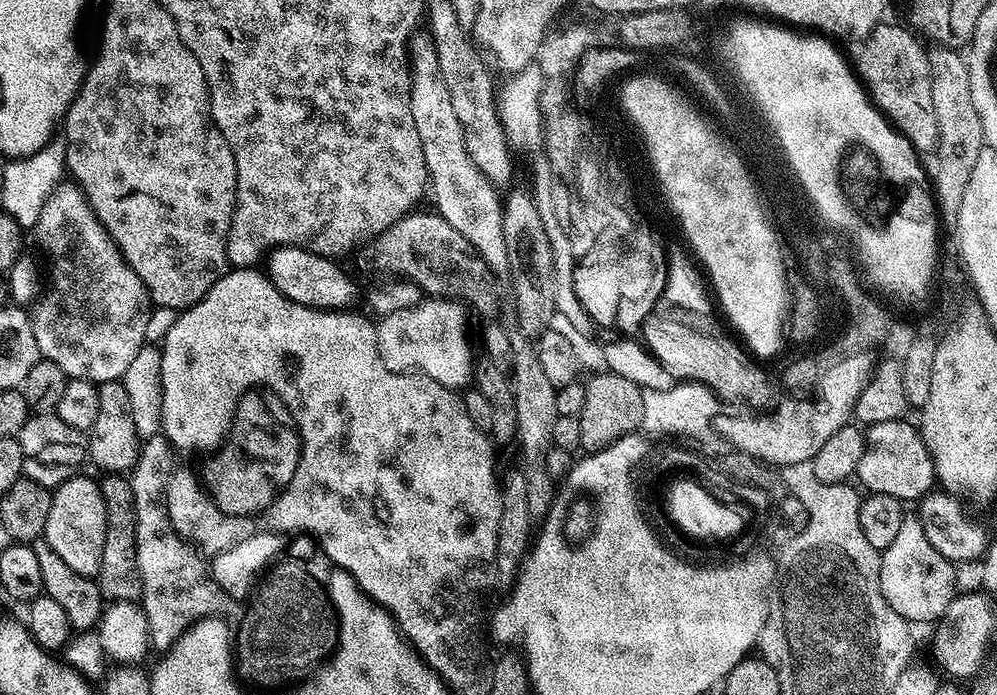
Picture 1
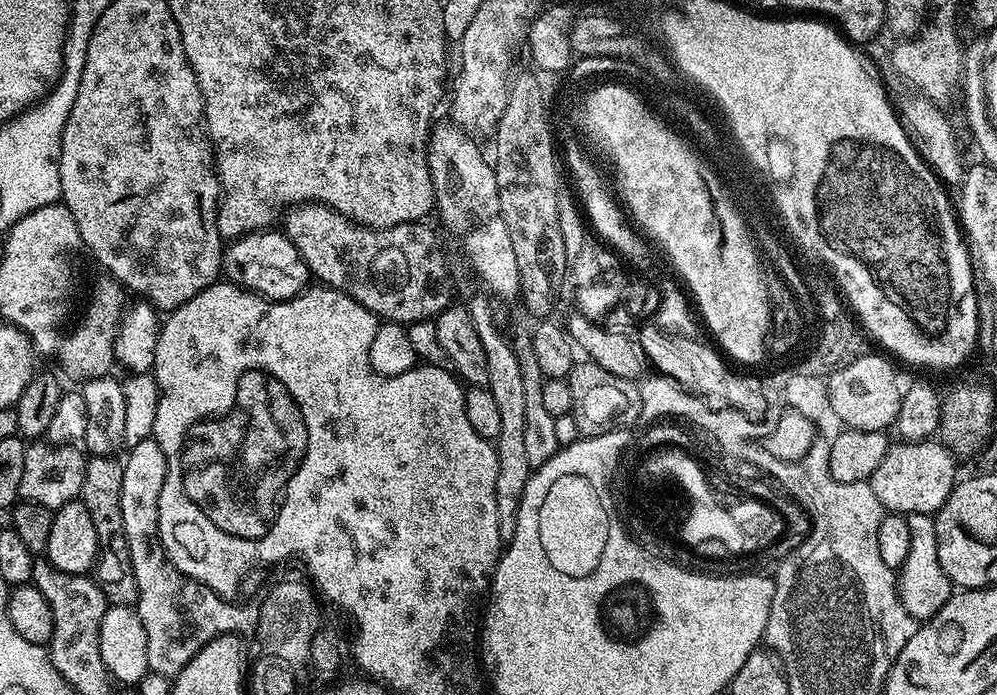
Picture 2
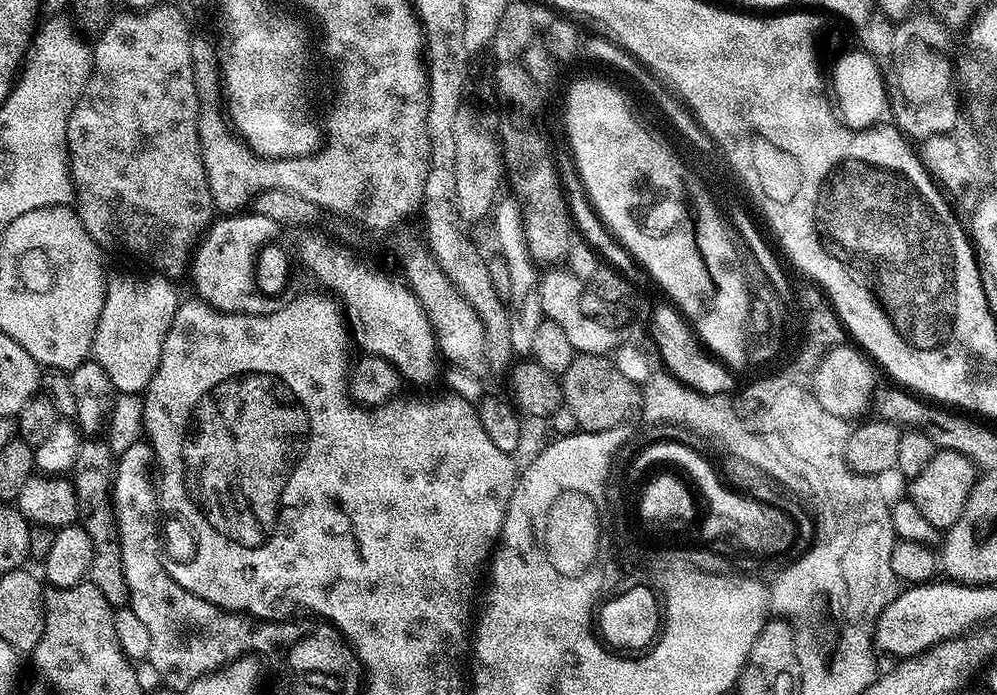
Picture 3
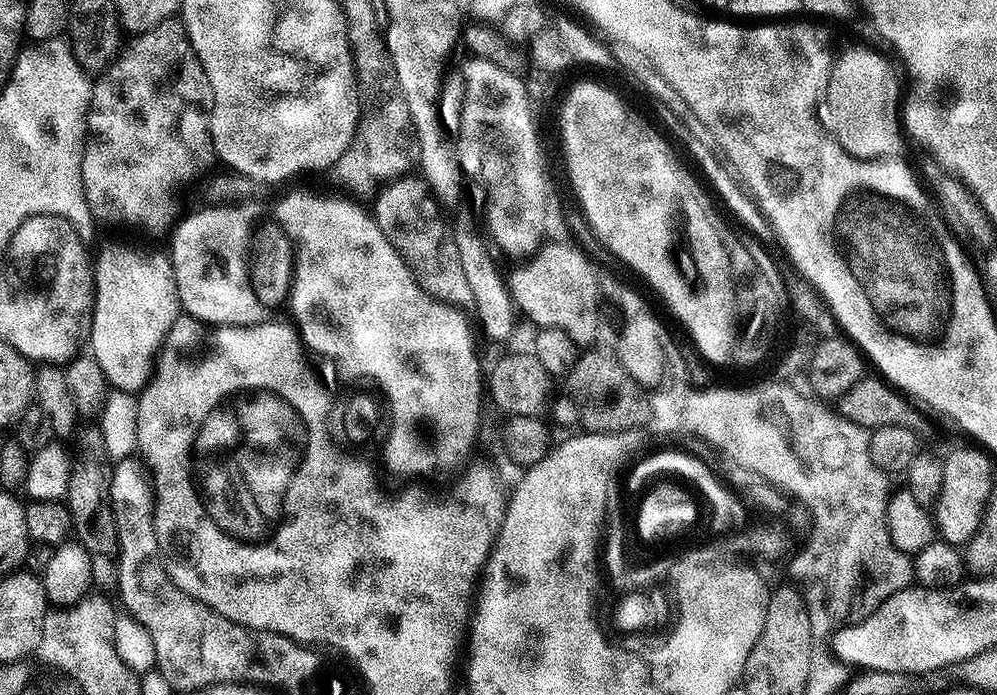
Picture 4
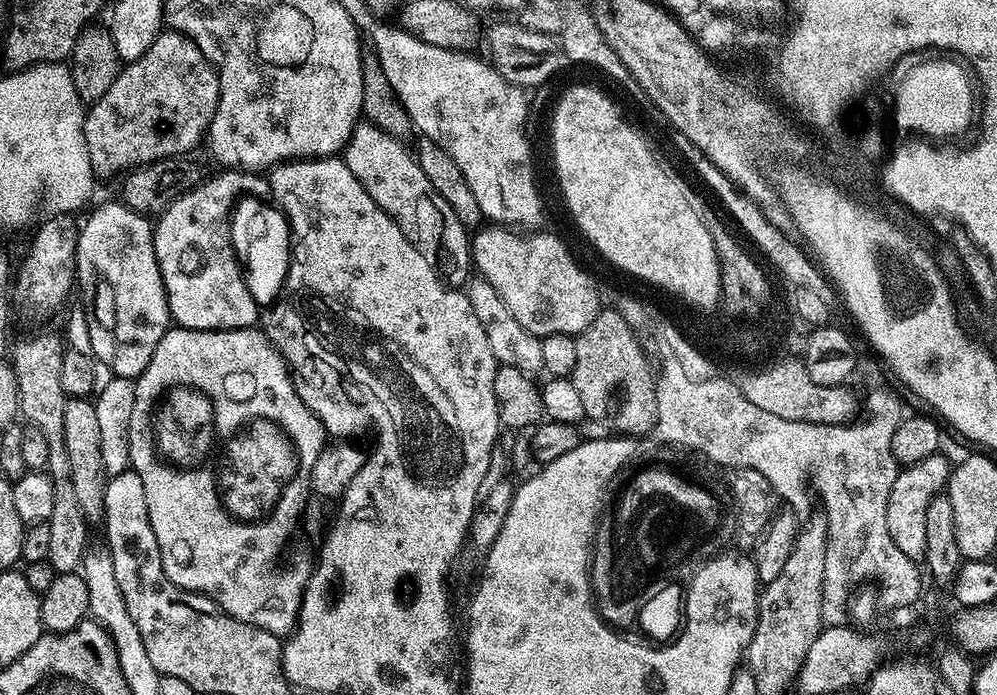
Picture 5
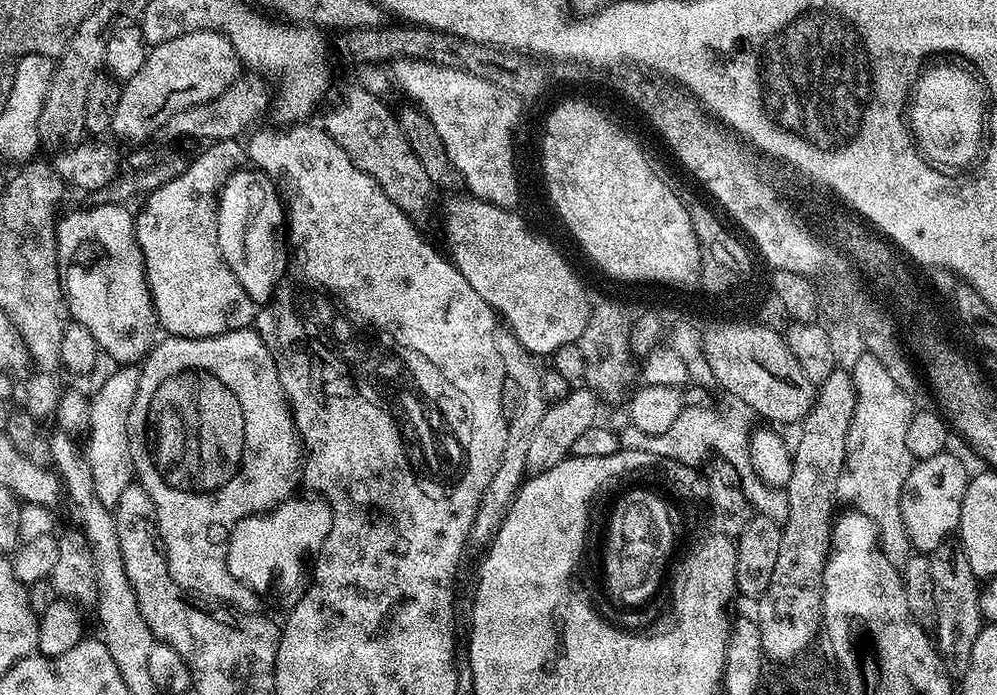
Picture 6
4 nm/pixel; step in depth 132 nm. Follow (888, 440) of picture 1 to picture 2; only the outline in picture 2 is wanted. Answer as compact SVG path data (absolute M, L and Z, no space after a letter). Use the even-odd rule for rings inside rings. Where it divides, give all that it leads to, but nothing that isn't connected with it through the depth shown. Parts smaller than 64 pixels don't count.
M939 439L896 442L878 462L871 478L878 502L892 514L935 514L958 483L957 457Z

